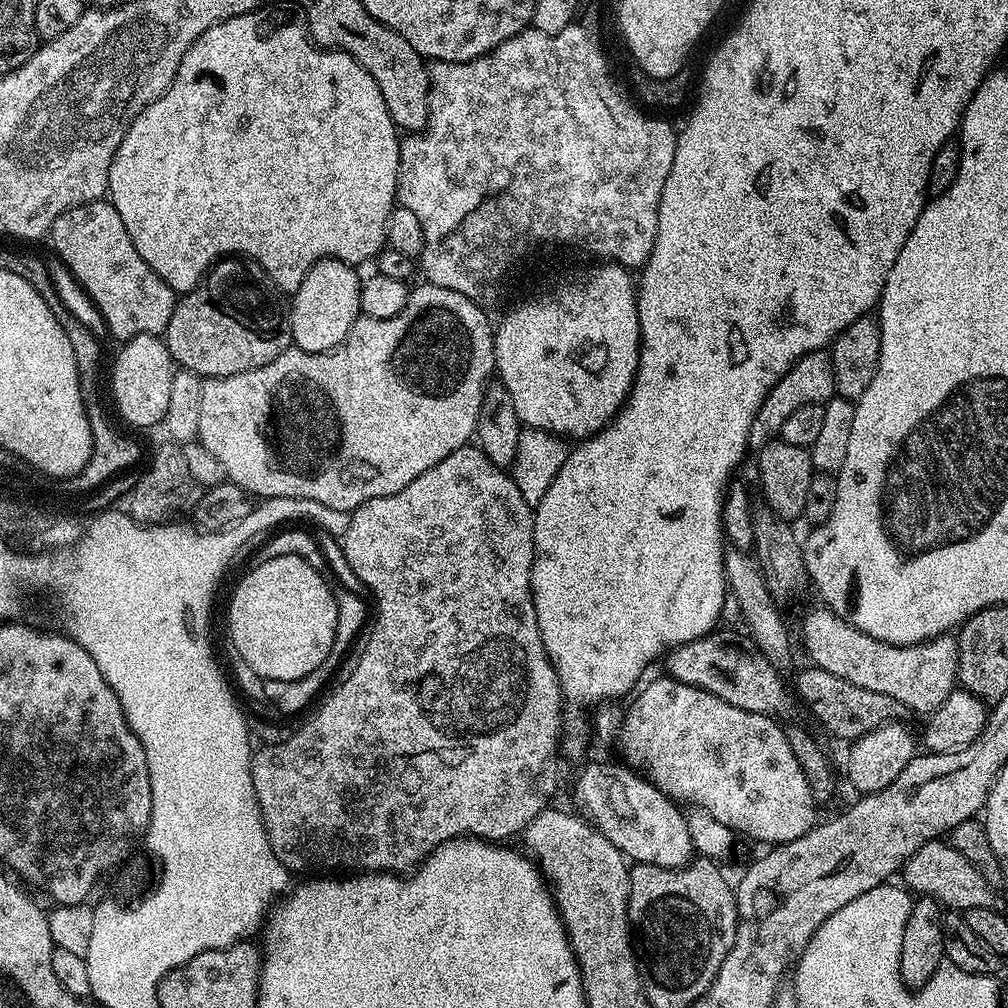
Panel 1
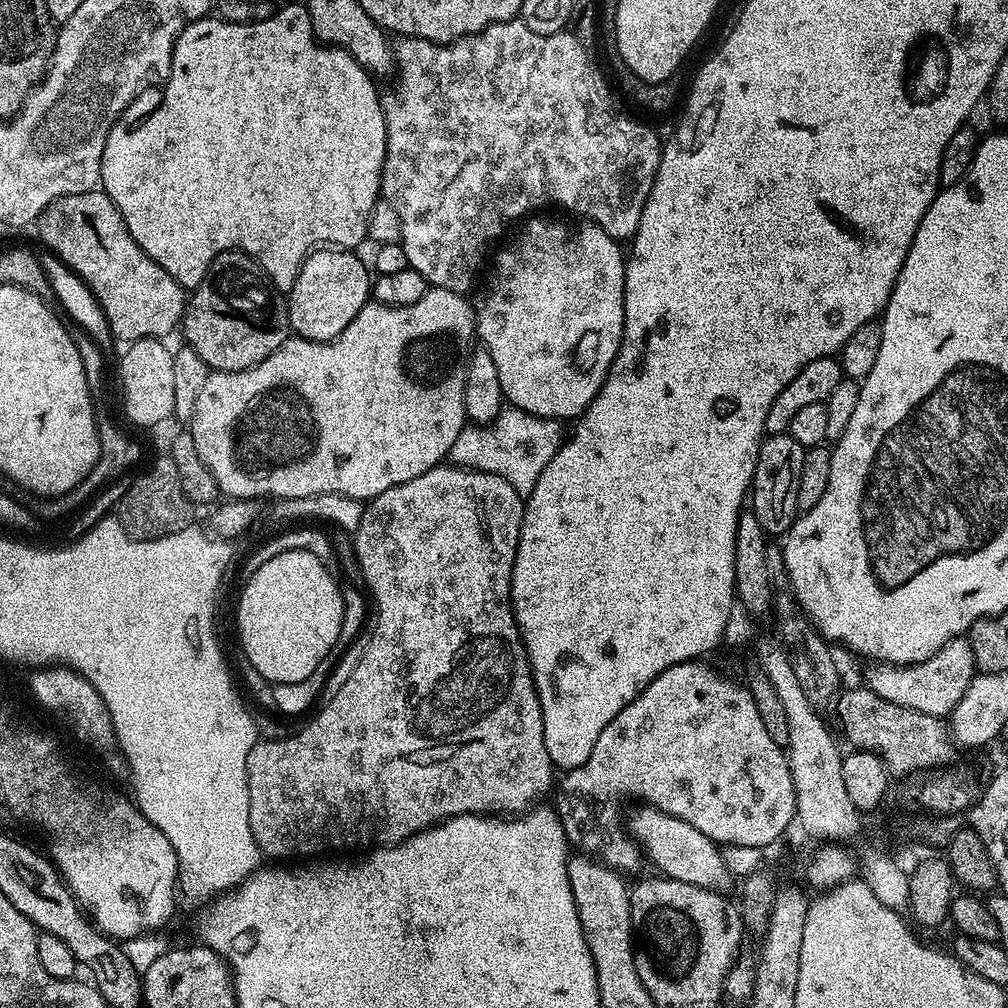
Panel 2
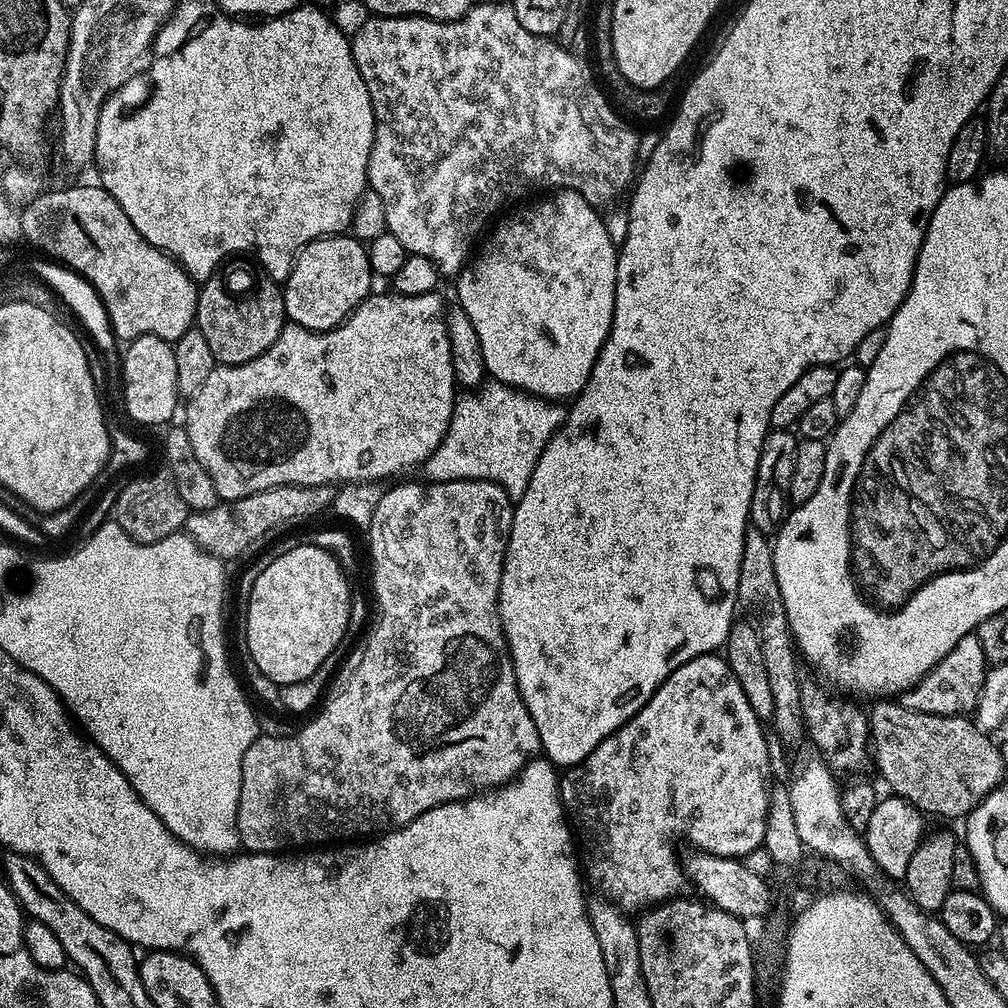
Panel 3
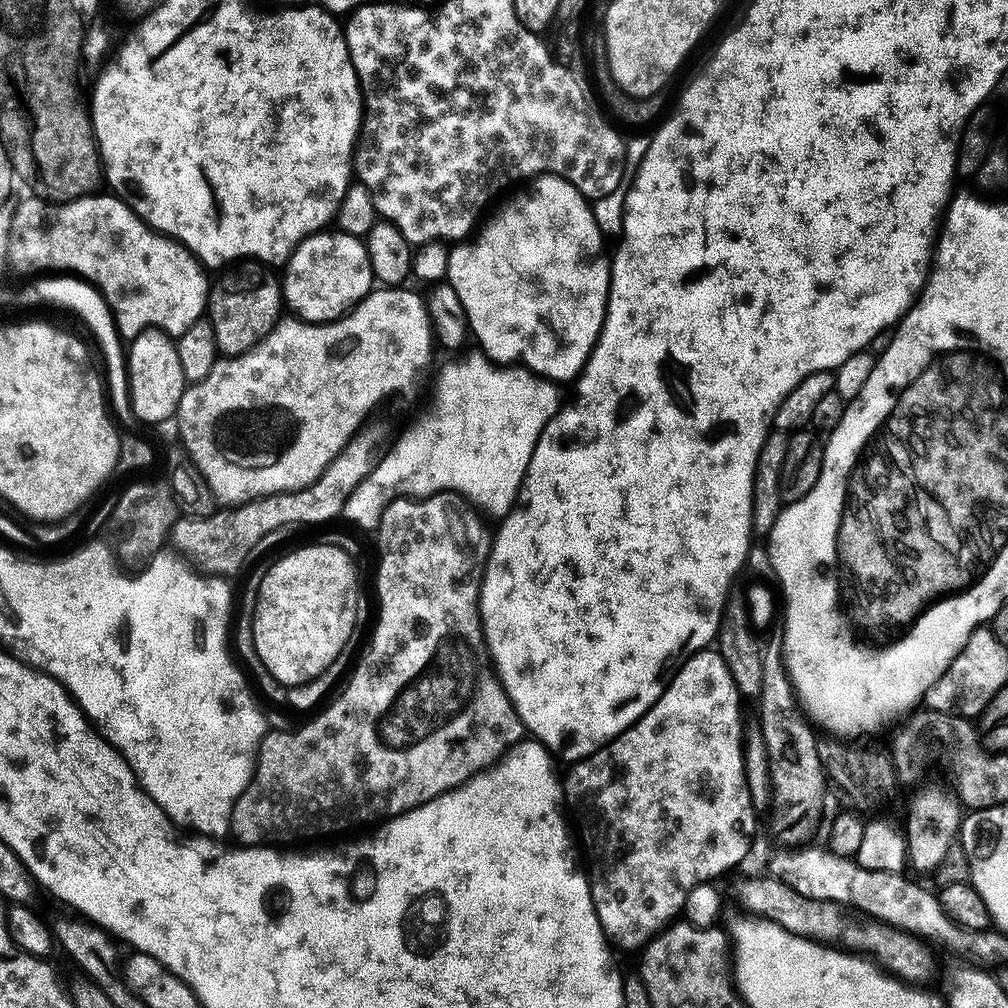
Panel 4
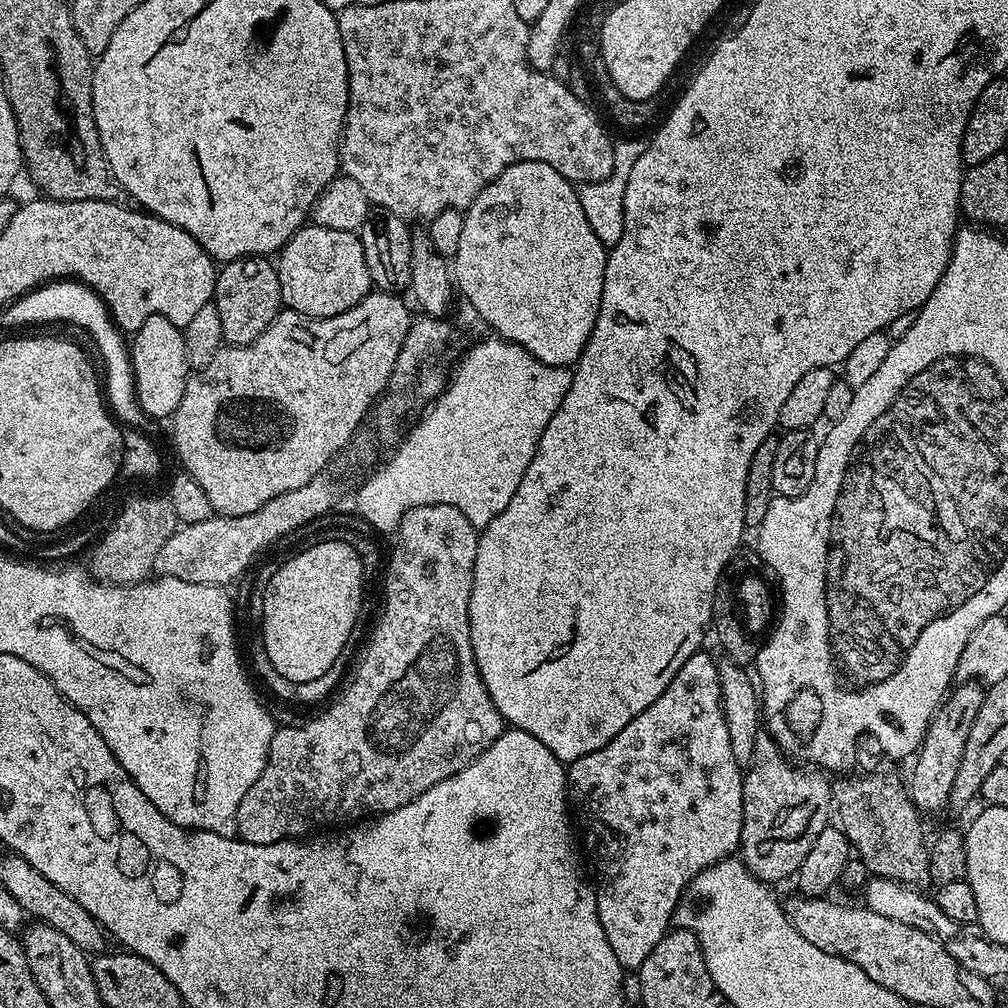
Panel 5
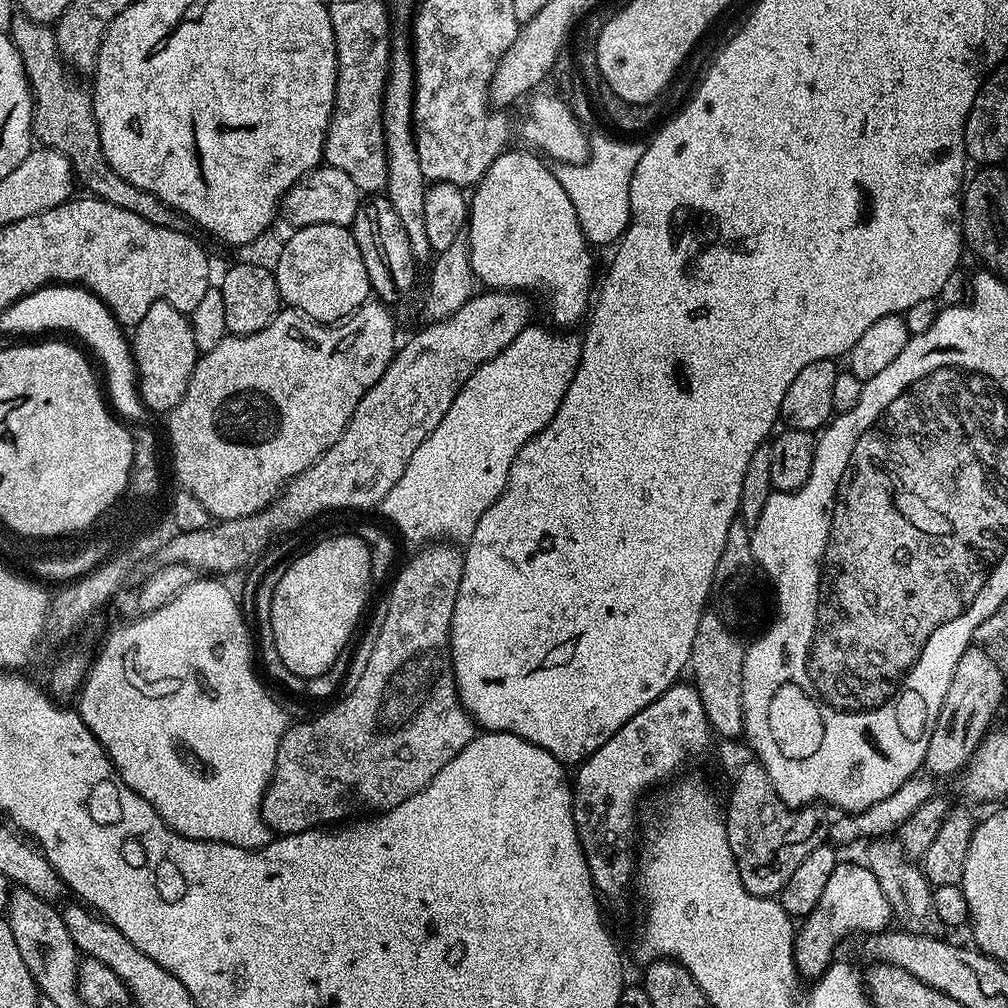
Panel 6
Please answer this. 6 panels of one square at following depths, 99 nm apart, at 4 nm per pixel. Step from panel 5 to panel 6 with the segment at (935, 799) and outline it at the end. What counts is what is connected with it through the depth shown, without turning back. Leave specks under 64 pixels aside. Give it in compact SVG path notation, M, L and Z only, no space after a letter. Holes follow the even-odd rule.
M969 646L962 658L958 658L954 678L950 678L950 690L946 690L942 710L938 710L938 722L934 722L934 730L930 734L930 746L926 746L924 768L932 771L933 777L958 772L972 759L1004 698L1003 671L1005 669L997 660L979 646Z

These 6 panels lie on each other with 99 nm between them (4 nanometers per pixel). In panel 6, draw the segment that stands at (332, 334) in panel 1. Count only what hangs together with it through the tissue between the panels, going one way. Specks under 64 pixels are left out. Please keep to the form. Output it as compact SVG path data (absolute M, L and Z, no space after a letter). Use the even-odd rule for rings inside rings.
M315 224L295 229L274 263L281 301L289 309L302 312L320 324L347 320L363 304L369 303L372 284L358 242L348 228Z

